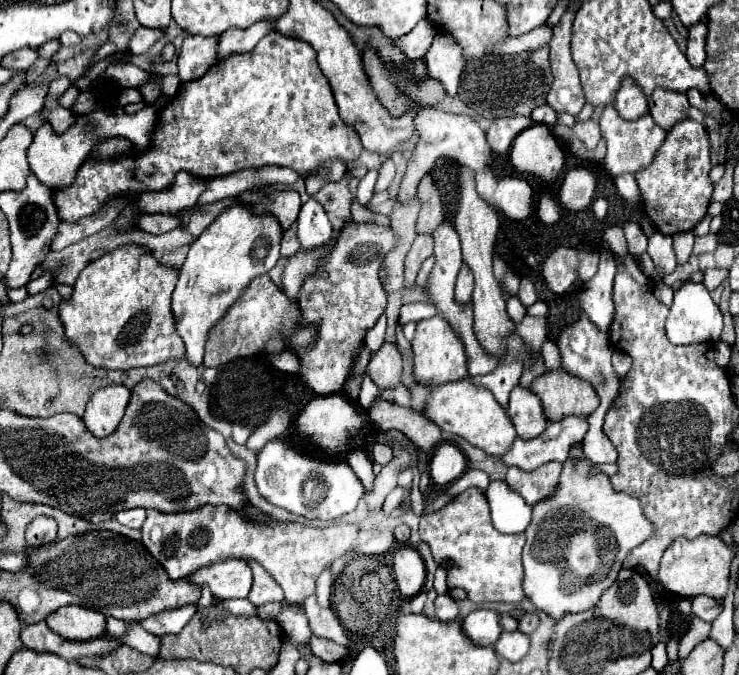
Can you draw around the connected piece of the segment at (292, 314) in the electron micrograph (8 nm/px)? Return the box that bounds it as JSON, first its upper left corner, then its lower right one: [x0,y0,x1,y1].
[205,275,317,367]

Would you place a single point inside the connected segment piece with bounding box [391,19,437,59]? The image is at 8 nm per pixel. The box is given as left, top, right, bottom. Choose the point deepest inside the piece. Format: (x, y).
(415, 45)

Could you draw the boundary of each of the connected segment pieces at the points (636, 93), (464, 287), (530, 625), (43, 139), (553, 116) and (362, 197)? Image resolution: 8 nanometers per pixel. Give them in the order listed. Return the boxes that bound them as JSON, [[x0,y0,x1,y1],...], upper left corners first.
[[615,81,649,119],[455,265,473,305],[519,613,539,635],[29,105,157,189],[529,105,559,127],[357,171,377,207]]

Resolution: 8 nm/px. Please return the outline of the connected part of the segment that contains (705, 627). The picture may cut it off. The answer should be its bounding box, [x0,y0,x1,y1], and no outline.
[679,617,711,659]

